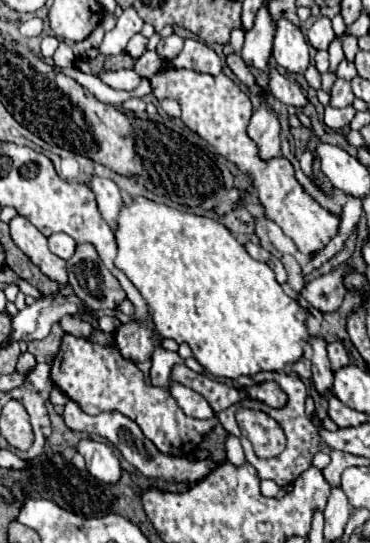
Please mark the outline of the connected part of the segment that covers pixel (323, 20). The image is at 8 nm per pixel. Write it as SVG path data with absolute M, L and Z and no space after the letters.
M327 16L317 18L317 22L309 28L307 38L309 38L311 46L315 46L317 50L327 50L329 44L331 44L331 40L335 38L335 32L331 28L331 20Z

